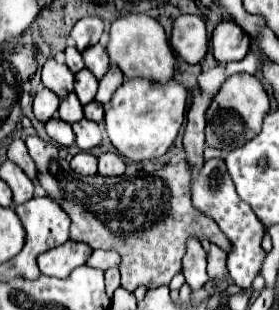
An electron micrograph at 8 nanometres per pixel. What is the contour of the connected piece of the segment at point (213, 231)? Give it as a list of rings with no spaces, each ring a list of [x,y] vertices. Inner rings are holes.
[[[37,135],[27,137],[27,149],[37,165],[37,179],[39,185],[47,191],[47,197],[51,197],[55,203],[61,205],[61,209],[71,217],[71,239],[87,243],[93,249],[111,249],[121,255],[121,287],[127,291],[135,291],[137,287],[155,289],[161,285],[169,285],[169,281],[181,273],[181,259],[187,249],[187,239],[207,239],[215,245],[219,245],[223,251],[227,251],[227,237],[215,227],[213,219],[207,219],[207,215],[199,215],[191,207],[191,167],[185,159],[181,159],[175,165],[163,165],[155,169],[153,173],[143,171],[139,163],[127,163],[125,175],[119,177],[79,177],[71,171],[69,163],[59,159],[59,149],[53,143],[47,143],[39,139]]]

